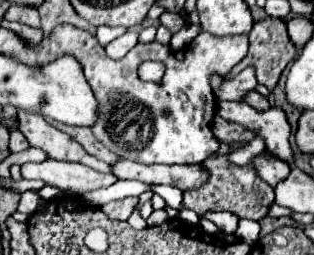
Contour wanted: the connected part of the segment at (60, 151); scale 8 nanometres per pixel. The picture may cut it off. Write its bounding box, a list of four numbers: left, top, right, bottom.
[18,111,110,171]

